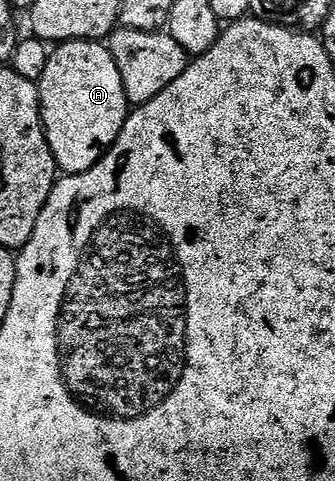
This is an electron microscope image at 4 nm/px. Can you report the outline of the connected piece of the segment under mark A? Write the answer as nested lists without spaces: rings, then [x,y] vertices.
[[[66,40],[50,51],[47,70],[43,70],[39,81],[39,98],[41,121],[51,146],[51,154],[58,169],[65,174],[86,172],[99,163],[109,147],[116,142],[131,111],[129,99],[123,90],[123,78],[119,78],[119,66],[115,66],[115,58],[108,47],[96,40]]]

